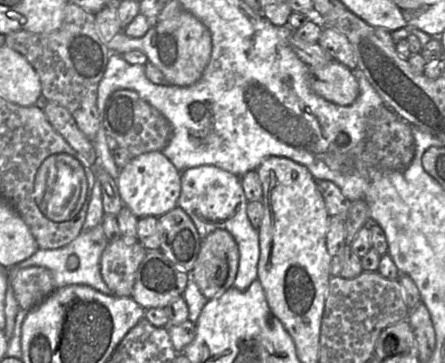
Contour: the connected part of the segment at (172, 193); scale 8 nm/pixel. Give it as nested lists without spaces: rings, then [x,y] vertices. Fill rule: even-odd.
[[[160,151],[131,158],[116,179],[121,200],[138,217],[160,217],[177,206],[181,191],[181,173]]]

